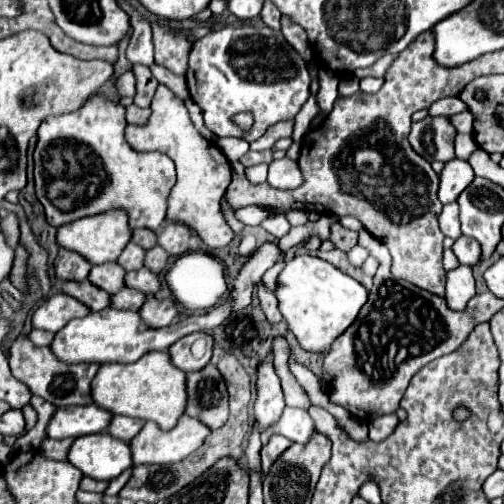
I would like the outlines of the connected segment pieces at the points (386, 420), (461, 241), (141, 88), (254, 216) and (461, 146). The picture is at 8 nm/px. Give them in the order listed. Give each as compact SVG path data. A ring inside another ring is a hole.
M386 414L386 416L378 416L378 418L370 420L370 422L368 422L370 440L374 440L374 442L386 440L386 438L394 432L394 428L398 426L398 422L400 422L400 420L398 420L396 414Z
M460 236L454 246L452 246L456 258L460 260L460 264L466 264L466 266L474 266L478 260L480 260L480 244L474 240L474 238L468 238L468 236Z
M136 64L134 68L134 74L136 74L136 96L134 96L134 104L136 106L140 106L140 108L148 108L150 106L150 102L152 102L152 98L154 98L154 94L158 87L158 81L152 73L150 69L146 66L140 66L140 64Z
M246 206L246 208L236 210L236 218L246 226L258 226L268 216L270 216L270 210L262 206Z
M458 132L454 138L454 144L456 144L456 156L462 160L468 160L468 156L478 148L472 134L460 134Z

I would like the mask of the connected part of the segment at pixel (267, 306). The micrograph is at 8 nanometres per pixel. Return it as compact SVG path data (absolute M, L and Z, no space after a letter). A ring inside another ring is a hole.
M260 284L260 286L258 286L258 298L260 298L260 304L262 304L262 310L264 310L266 318L268 318L272 324L282 322L282 314L278 312L278 300L276 300L274 292Z

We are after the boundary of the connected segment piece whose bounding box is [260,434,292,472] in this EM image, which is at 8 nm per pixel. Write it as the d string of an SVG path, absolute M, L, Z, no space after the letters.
M274 434L274 436L270 436L270 442L262 448L262 470L264 472L268 472L270 470L270 466L274 464L274 460L278 460L278 456L286 450L286 448L290 448L290 444L292 444L292 440L288 440L288 438L284 438L284 436L278 436L278 434Z

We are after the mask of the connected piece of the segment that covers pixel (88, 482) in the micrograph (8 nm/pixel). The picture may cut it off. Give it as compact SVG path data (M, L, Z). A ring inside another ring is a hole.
M84 476L82 482L80 482L80 488L82 490L90 490L90 492L104 492L108 488L108 482L102 482L102 480L94 480L94 478L88 478Z

